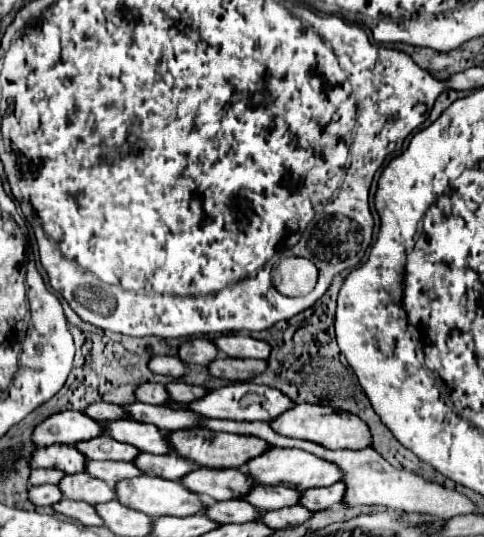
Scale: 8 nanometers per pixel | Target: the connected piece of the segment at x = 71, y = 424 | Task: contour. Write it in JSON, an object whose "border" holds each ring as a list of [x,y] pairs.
{"border":[[[62,412],[52,414],[46,422],[38,424],[34,430],[36,446],[52,446],[52,444],[70,444],[86,442],[98,438],[106,432],[104,422],[96,422],[84,412]]]}

